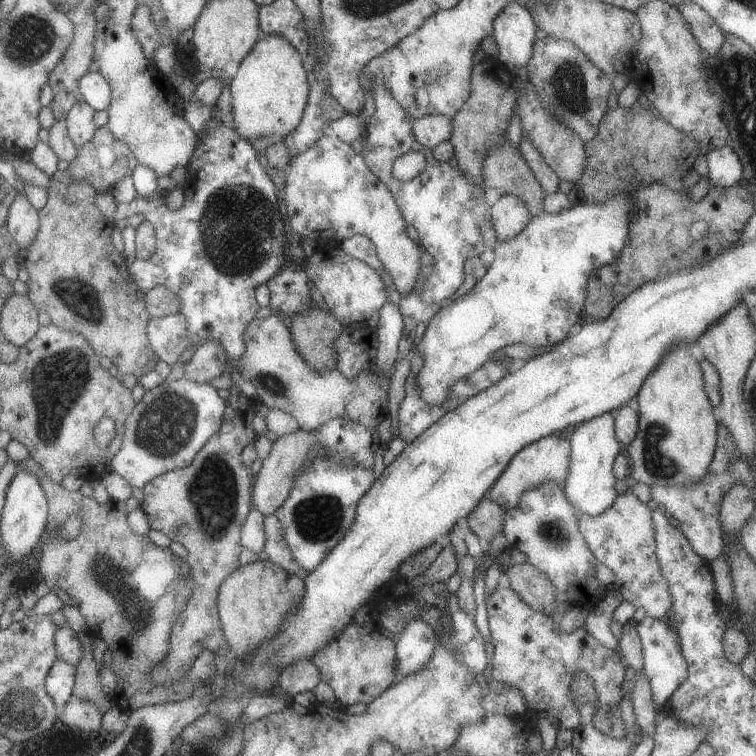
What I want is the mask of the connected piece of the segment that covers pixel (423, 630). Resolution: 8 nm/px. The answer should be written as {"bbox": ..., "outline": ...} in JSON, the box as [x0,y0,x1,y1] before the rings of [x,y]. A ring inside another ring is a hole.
{"bbox":[394,620,436,679],"outline":[[[411,620],[405,626],[405,630],[396,638],[394,646],[397,679],[407,674],[415,674],[431,660],[436,639],[433,628],[421,620]]]}

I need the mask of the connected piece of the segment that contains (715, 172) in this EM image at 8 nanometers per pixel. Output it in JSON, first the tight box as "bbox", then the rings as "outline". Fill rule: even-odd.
{"bbox":[705,145,742,188],"outline":[[[730,145],[713,148],[705,153],[707,160],[707,179],[713,188],[727,188],[742,183],[741,161]]]}

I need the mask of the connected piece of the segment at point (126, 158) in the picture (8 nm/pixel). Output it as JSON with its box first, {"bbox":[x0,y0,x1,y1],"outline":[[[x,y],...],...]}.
{"bbox":[68,126,136,191],"outline":[[[105,126],[96,128],[93,136],[85,144],[76,147],[75,158],[69,162],[68,170],[73,180],[87,182],[95,190],[105,191],[123,176],[130,175],[136,165],[136,158],[129,147],[112,136]]]}

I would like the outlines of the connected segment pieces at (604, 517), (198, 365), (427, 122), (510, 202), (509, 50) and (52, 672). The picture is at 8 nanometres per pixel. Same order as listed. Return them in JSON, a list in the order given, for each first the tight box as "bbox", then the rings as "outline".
[{"bbox":[579,490,671,618],"outline":[[[630,490],[617,495],[611,506],[597,516],[580,513],[579,534],[587,543],[596,562],[601,562],[615,575],[611,588],[635,608],[643,608],[646,616],[666,618],[671,608],[667,582],[661,576],[655,558],[655,532],[647,503],[639,500]]]},{"bbox":[184,340,226,384],"outline":[[[216,340],[201,342],[184,364],[184,378],[197,384],[208,383],[226,369],[226,352]]]},{"bbox":[411,115,451,149],"outline":[[[427,115],[412,119],[411,130],[421,146],[432,149],[451,136],[451,118],[443,115]]]},{"bbox":[490,195,530,240],"outline":[[[501,195],[490,207],[490,215],[491,226],[499,240],[507,240],[519,234],[530,219],[523,202],[511,195]]]},{"bbox":[491,2,535,71],"outline":[[[507,2],[495,16],[491,37],[498,48],[496,58],[509,71],[527,66],[533,54],[535,30],[530,12],[518,2]]]},{"bbox":[45,660,76,706],"outline":[[[55,660],[45,677],[45,688],[54,704],[63,706],[71,696],[76,667],[61,660]]]}]

